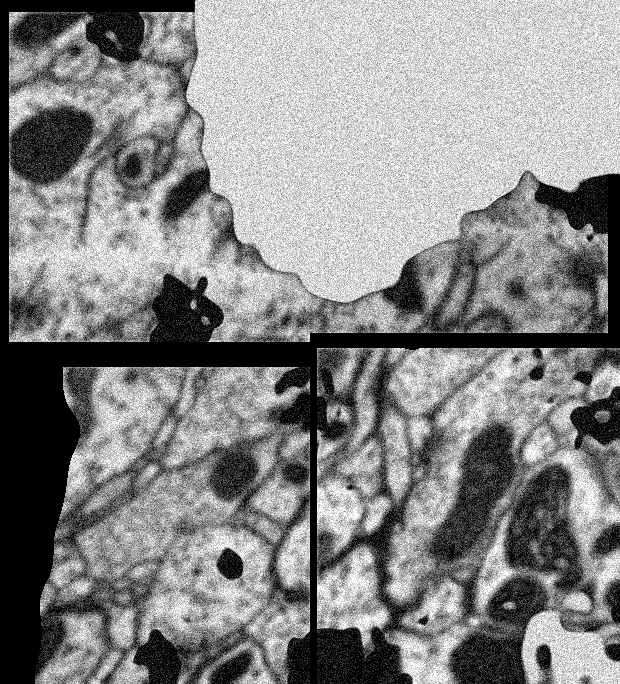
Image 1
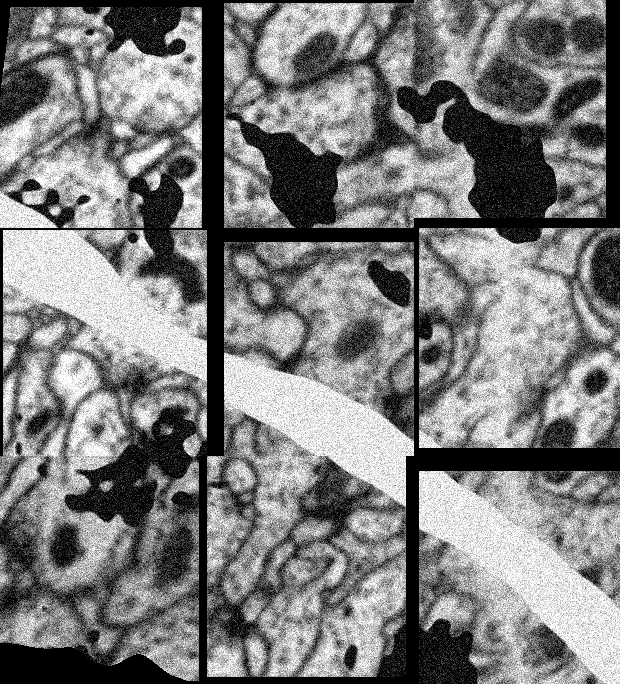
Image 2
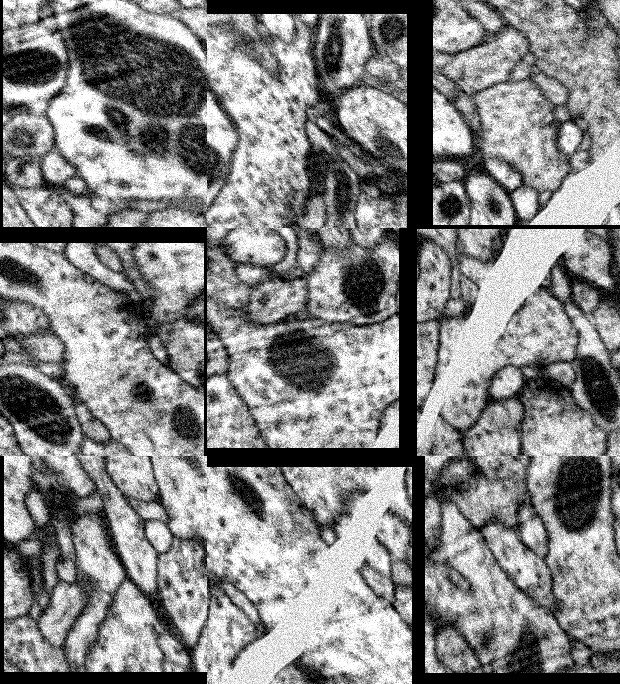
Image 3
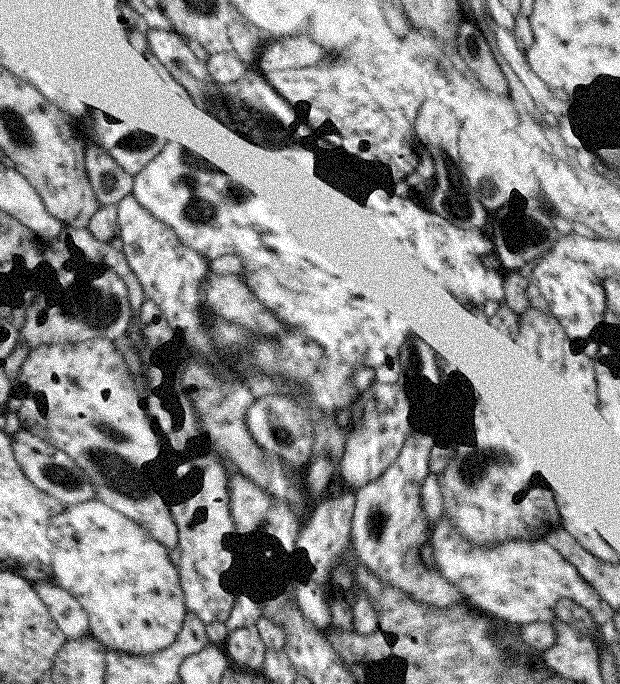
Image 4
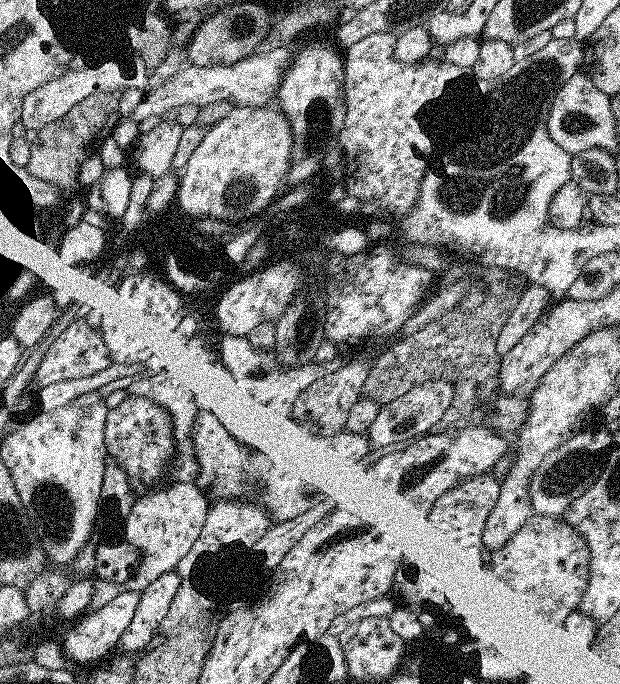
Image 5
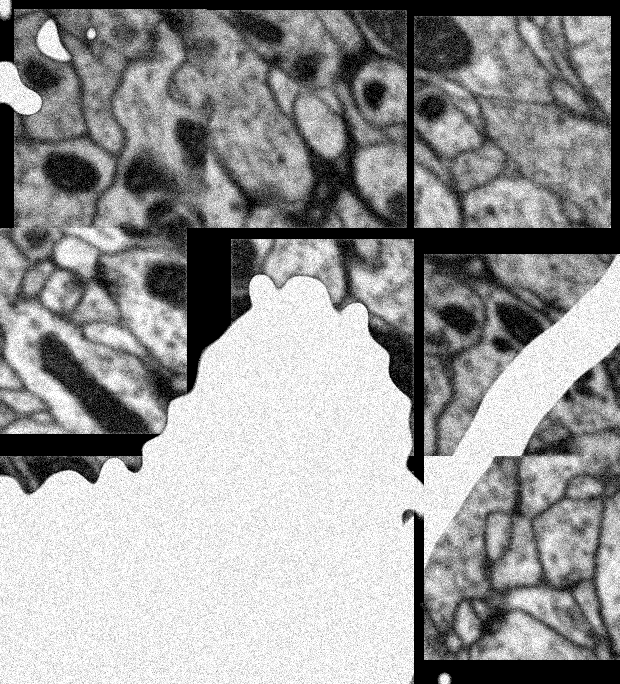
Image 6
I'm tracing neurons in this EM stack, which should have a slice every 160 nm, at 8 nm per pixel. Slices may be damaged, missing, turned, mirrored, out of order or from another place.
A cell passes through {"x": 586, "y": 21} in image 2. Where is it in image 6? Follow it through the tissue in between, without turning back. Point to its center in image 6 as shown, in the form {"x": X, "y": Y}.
{"x": 99, "y": 83}

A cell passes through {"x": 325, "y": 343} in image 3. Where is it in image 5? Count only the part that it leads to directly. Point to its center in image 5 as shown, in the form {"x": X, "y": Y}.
{"x": 224, "y": 470}

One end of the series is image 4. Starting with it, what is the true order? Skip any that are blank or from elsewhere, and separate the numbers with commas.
4, 5, 3, 6, 1, 2

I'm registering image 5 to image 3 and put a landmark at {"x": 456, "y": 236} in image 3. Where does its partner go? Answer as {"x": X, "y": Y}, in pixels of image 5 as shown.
{"x": 178, "y": 287}

